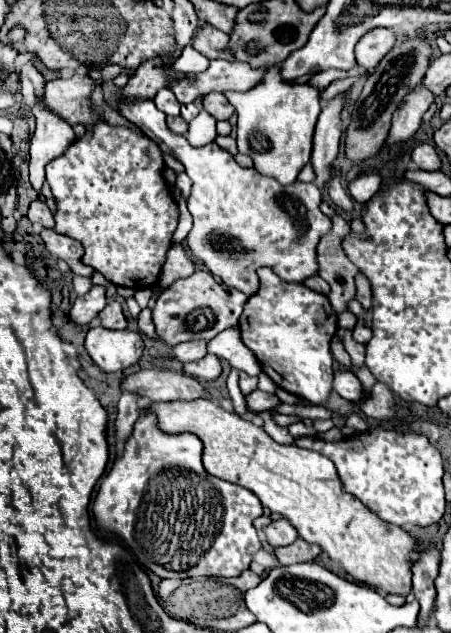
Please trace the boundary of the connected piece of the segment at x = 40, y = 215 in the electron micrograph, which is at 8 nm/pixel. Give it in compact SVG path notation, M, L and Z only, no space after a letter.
M35 200L35 202L31 202L31 208L29 208L27 218L29 218L31 222L39 222L43 228L53 228L53 226L55 226L53 214L51 214L49 206L47 206L43 200Z

